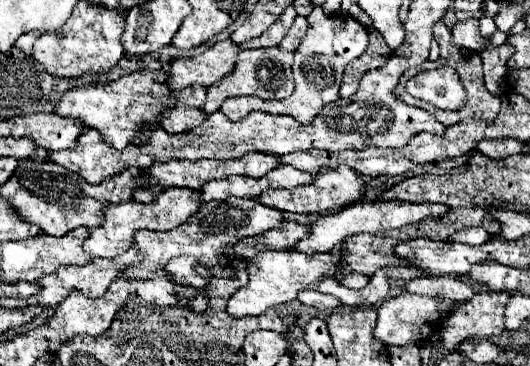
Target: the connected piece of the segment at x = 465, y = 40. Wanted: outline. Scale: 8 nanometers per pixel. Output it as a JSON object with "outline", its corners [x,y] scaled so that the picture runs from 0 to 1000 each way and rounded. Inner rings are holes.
{"outline":[[[874,55],[855,71],[855,115],[892,142],[900,142],[896,131],[915,126],[911,109],[904,109],[904,82],[892,77],[892,55]]]}

